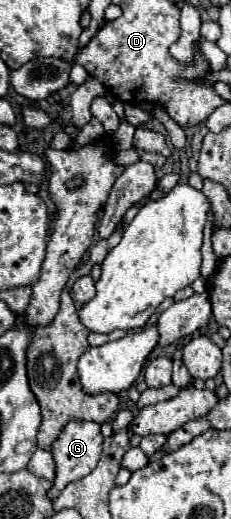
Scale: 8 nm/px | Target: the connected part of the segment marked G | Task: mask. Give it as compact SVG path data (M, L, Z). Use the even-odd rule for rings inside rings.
M70 420L62 434L52 442L50 446L50 454L56 462L56 478L54 478L54 488L52 488L52 500L74 480L82 480L84 476L88 476L98 460L100 460L100 454L102 454L102 432L100 432L100 424L96 422L86 422L86 420Z

